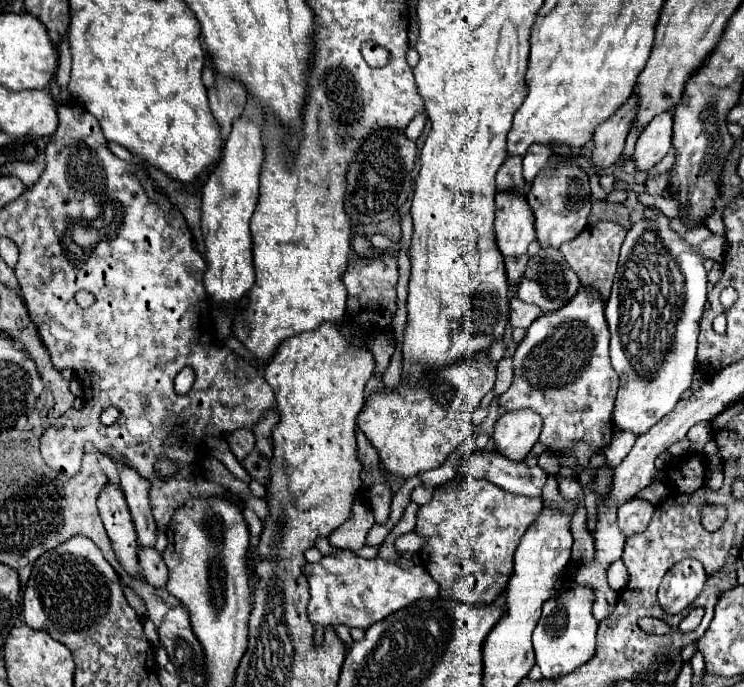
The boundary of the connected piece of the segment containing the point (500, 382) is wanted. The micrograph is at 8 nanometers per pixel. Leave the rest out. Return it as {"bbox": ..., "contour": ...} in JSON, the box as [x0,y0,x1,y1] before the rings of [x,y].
{"bbox":[495,358,513,396],"contour":[[[501,358],[497,364],[497,382],[495,382],[495,394],[501,396],[507,392],[507,388],[513,382],[513,360],[511,358]]]}

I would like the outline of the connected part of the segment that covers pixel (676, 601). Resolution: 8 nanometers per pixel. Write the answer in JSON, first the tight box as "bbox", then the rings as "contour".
{"bbox":[659,560,705,614],"contour":[[[697,560],[677,562],[659,586],[659,604],[667,614],[677,614],[687,608],[703,590],[705,574]]]}

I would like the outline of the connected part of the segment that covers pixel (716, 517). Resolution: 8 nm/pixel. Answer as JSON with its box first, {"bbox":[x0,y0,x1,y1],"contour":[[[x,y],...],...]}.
{"bbox":[701,504,727,532],"contour":[[[715,504],[715,506],[707,506],[707,508],[701,510],[701,524],[709,532],[715,532],[717,528],[721,528],[721,524],[725,522],[725,518],[727,518],[725,506]]]}

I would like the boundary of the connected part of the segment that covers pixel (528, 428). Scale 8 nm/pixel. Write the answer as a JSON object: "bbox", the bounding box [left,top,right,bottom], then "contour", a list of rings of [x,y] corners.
{"bbox":[495,408,541,460],"contour":[[[529,408],[505,412],[495,424],[495,450],[511,460],[523,460],[539,440],[541,428],[541,416]]]}

